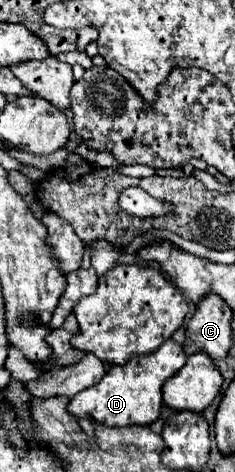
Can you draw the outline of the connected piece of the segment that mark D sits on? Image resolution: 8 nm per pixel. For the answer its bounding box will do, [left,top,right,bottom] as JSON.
[69,340,187,436]

